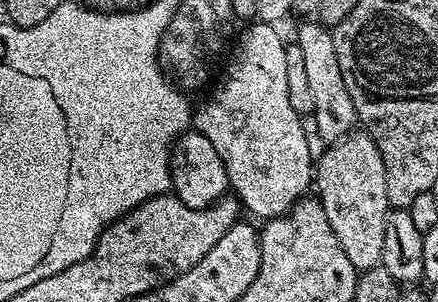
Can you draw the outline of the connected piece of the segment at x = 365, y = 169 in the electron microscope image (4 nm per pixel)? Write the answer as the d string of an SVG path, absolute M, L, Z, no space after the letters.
M353 132L326 145L324 152L315 162L315 196L323 204L323 212L327 212L327 224L331 224L335 240L339 240L339 248L343 248L347 260L351 260L353 267L360 272L380 266L383 256L383 235L387 233L387 216L391 207L387 200L383 156L379 156L379 148L369 134Z

